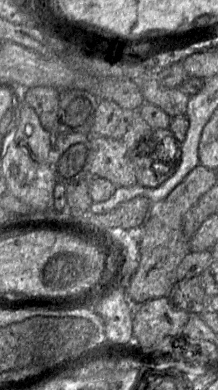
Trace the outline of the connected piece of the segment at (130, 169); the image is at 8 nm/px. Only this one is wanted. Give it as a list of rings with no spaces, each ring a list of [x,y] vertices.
[[[139,110],[134,111],[133,120],[120,140],[111,137],[91,136],[91,164],[89,175],[110,181],[116,188],[137,184],[138,168],[151,168],[152,165],[174,162],[177,168],[180,160],[181,143],[172,132],[166,129],[152,129],[141,117]]]

